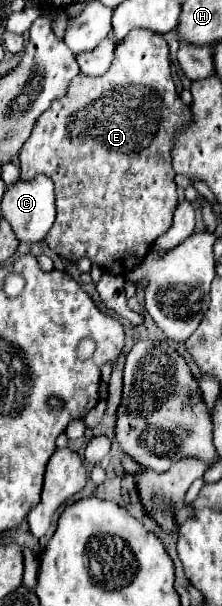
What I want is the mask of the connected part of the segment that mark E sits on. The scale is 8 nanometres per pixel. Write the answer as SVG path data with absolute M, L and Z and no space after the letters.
M132 31L118 43L116 57L104 75L76 75L64 99L36 119L30 137L20 149L20 179L46 175L56 189L56 219L44 239L46 245L70 263L86 257L110 275L126 275L138 267L152 243L172 225L172 213L178 205L172 149L176 135L186 131L190 123L192 111L176 93L168 43L162 35Z

